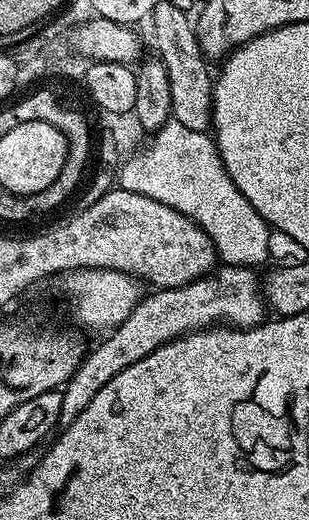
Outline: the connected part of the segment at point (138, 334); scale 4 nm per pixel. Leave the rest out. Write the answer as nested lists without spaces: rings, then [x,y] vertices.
[[[224,265],[218,267],[215,274],[187,285],[158,289],[151,293],[140,299],[138,306],[118,328],[104,337],[107,338],[104,342],[99,342],[92,350],[90,347],[86,351],[77,372],[73,372],[66,386],[62,387],[60,427],[73,424],[73,420],[77,420],[77,416],[81,416],[85,408],[89,408],[89,400],[93,400],[93,396],[97,396],[97,392],[101,392],[101,388],[105,388],[105,384],[109,384],[113,376],[117,376],[117,372],[125,372],[129,364],[145,360],[145,356],[165,343],[219,323],[231,325],[235,329],[258,326],[267,314],[258,273],[247,266]]]

